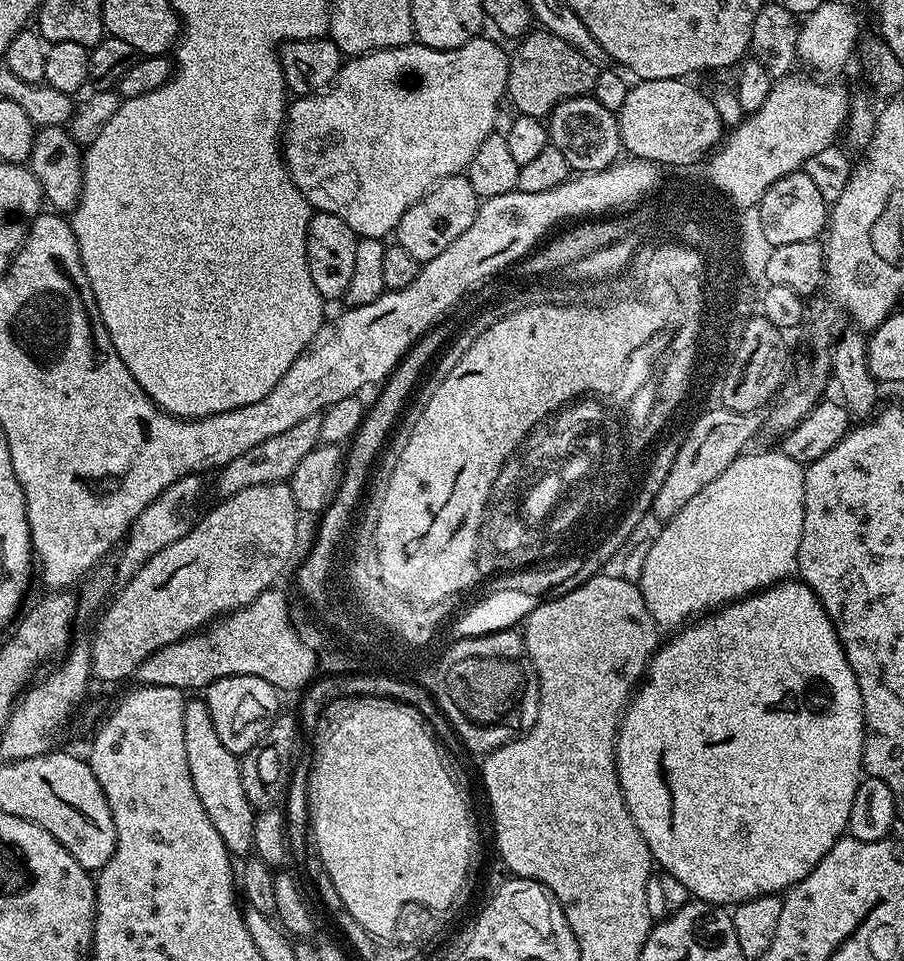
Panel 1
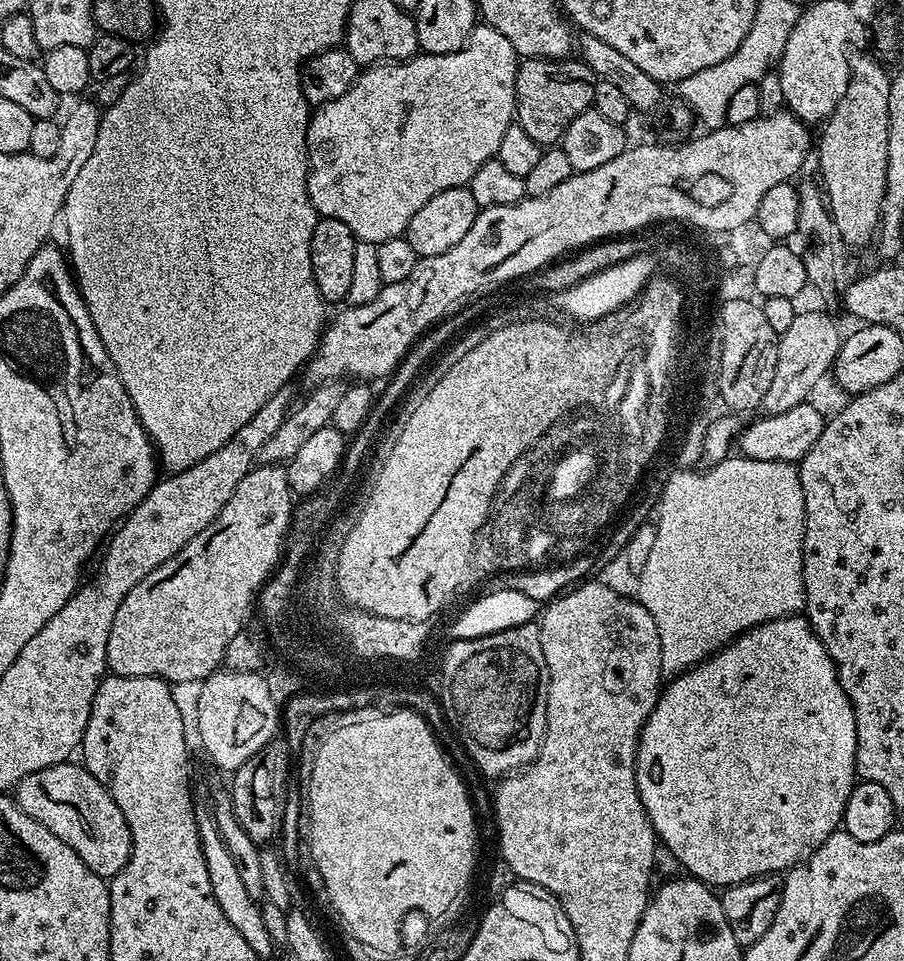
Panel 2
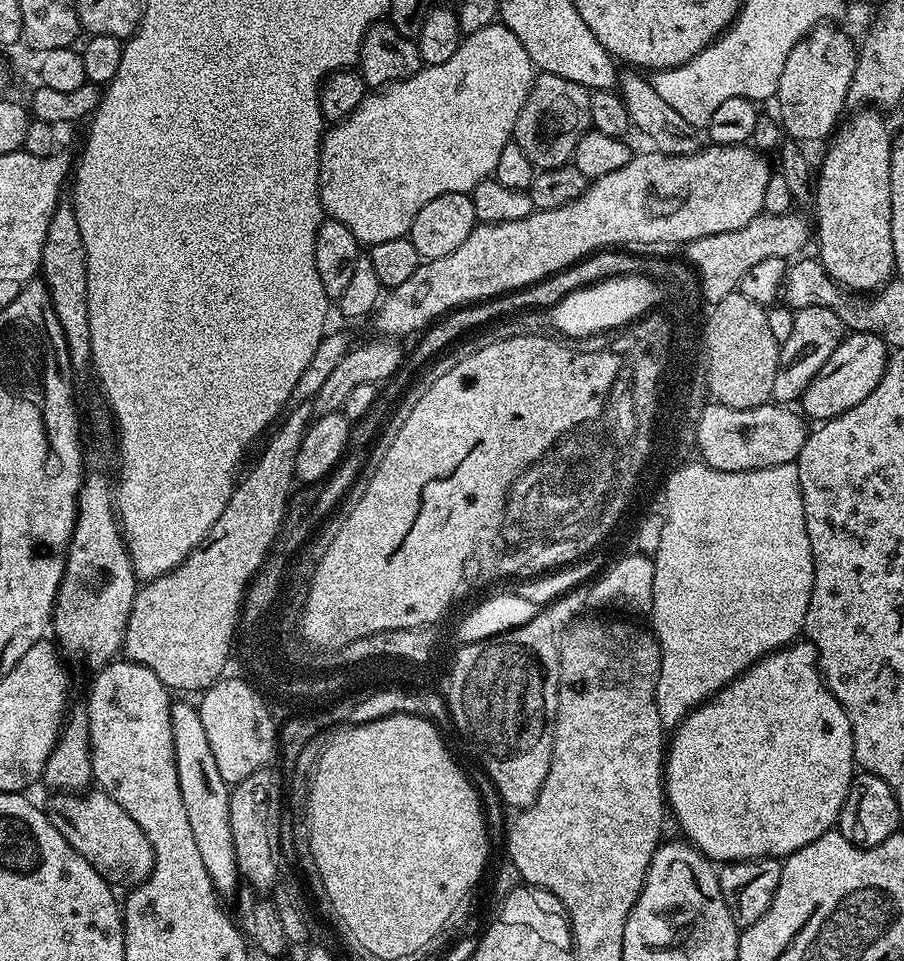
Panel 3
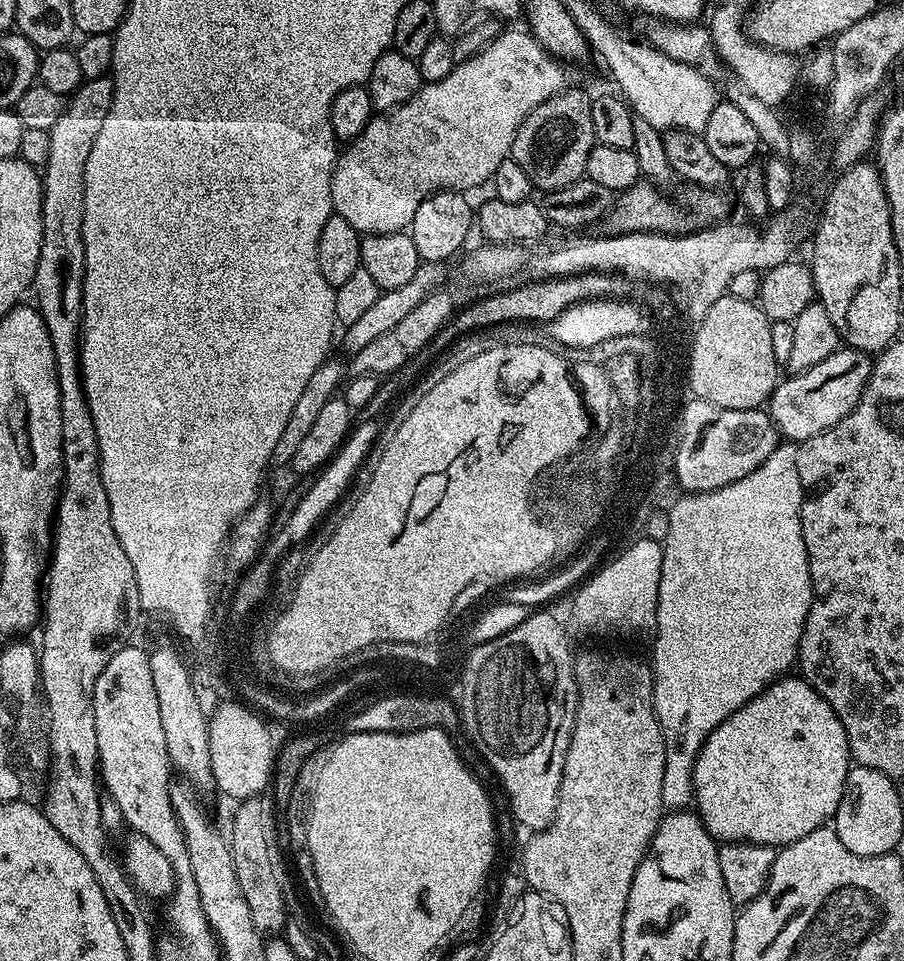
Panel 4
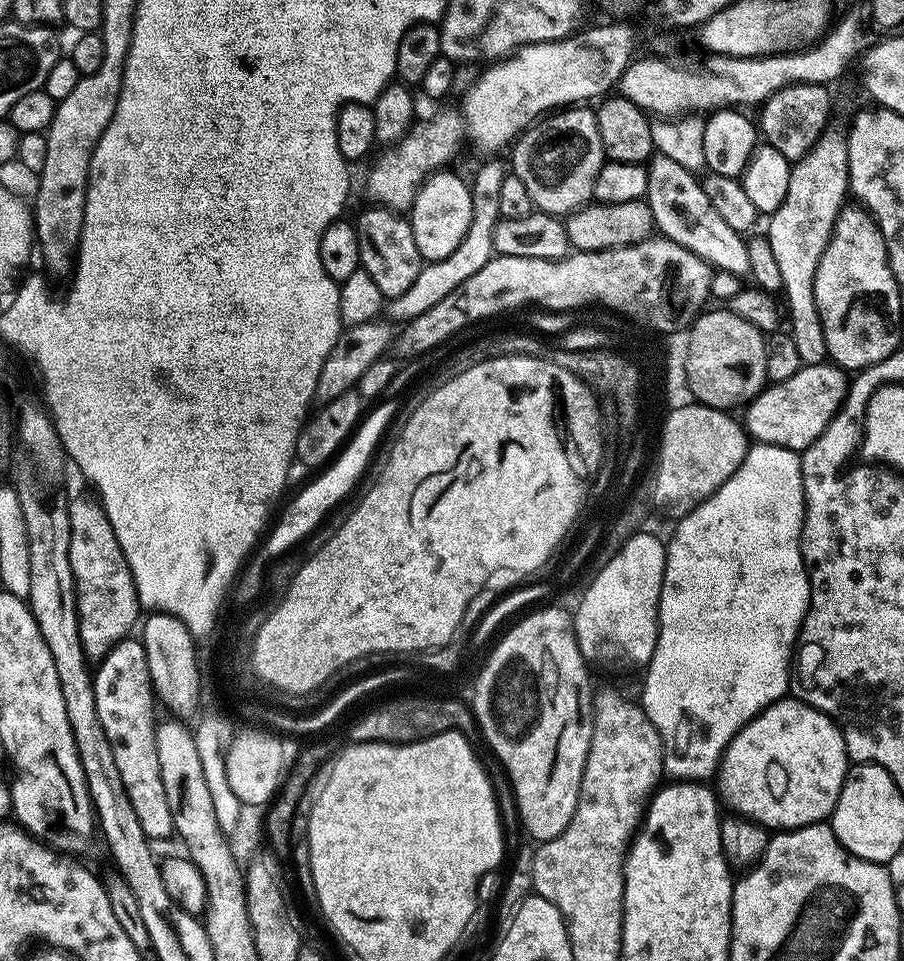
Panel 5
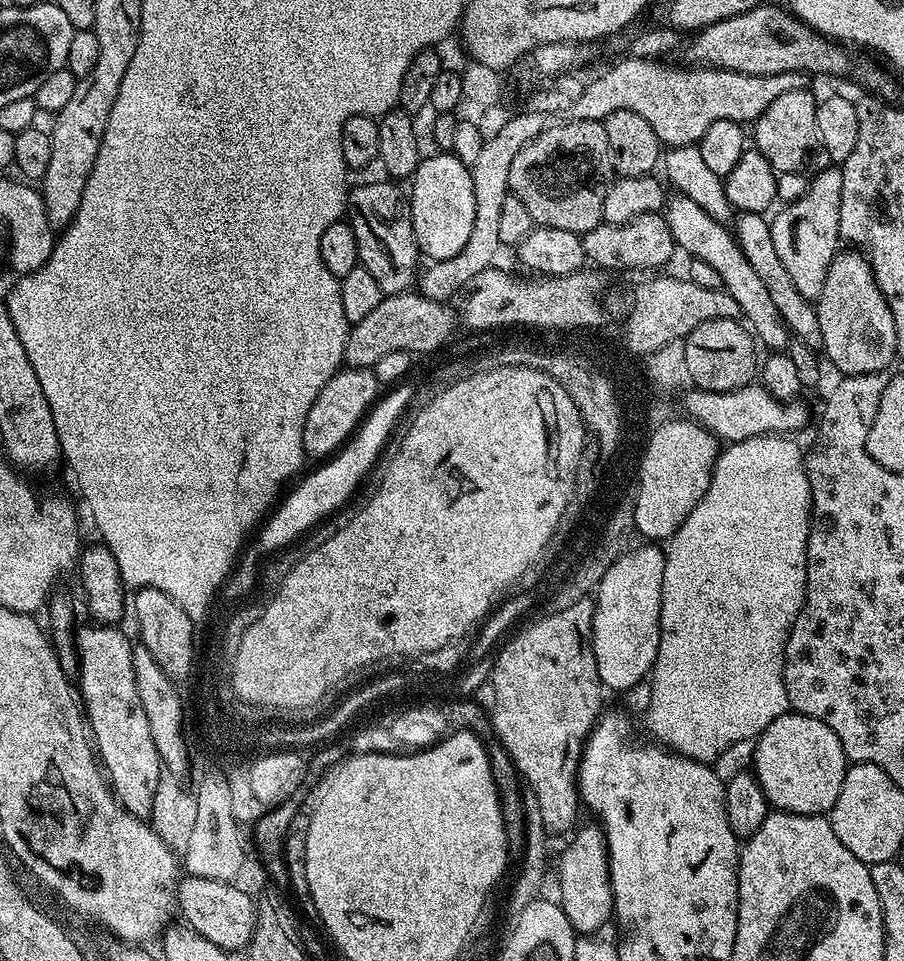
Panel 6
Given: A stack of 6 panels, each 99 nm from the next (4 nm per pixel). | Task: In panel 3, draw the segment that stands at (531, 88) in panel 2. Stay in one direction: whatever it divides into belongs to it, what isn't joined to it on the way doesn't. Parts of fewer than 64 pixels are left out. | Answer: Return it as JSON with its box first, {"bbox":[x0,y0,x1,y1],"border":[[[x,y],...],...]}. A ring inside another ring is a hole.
{"bbox":[512,72,592,170],"border":[[[540,72],[533,79],[528,100],[518,114],[518,122],[512,131],[514,142],[522,146],[526,158],[537,170],[560,168],[569,163],[581,136],[592,128],[590,122],[590,98],[592,92],[556,74]]]}

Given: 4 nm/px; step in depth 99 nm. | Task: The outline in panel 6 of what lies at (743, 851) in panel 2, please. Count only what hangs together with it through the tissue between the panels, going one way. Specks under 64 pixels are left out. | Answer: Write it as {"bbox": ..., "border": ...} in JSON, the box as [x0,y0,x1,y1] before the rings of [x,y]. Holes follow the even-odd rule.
{"bbox":[751,710,846,816],"border":[[[789,710],[770,721],[754,745],[751,767],[773,809],[803,816],[831,813],[838,802],[838,790],[842,790],[846,757],[838,734],[826,722]]]}

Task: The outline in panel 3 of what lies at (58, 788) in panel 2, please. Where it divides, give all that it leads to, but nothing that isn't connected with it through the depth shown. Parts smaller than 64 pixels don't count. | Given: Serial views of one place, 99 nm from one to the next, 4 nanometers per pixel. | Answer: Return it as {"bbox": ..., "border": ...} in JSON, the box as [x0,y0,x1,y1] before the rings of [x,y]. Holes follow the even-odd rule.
{"bbox":[51,790,154,886],"border":[[[88,790],[83,794],[56,794],[53,797],[51,811],[55,815],[52,816],[52,825],[109,884],[135,886],[152,873],[154,850],[150,838],[142,834],[138,822],[118,806],[113,796],[99,790]]]}

